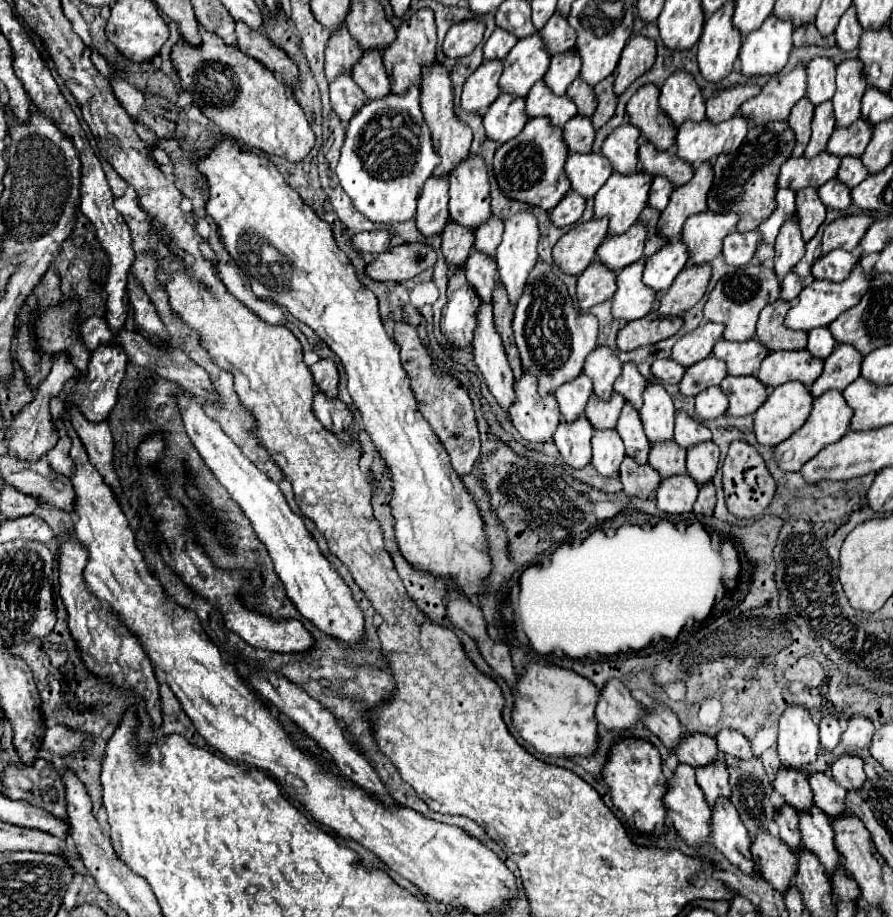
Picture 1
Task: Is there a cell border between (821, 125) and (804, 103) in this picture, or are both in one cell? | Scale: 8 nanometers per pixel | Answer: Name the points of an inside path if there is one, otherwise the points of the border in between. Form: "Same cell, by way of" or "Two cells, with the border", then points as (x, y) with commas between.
Two cells, with the border (804, 156), (806, 147), (808, 146), (811, 137), (811, 124), (814, 116), (815, 106)

